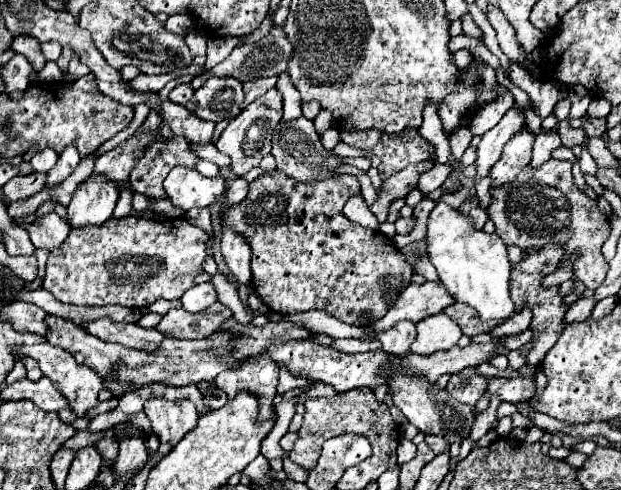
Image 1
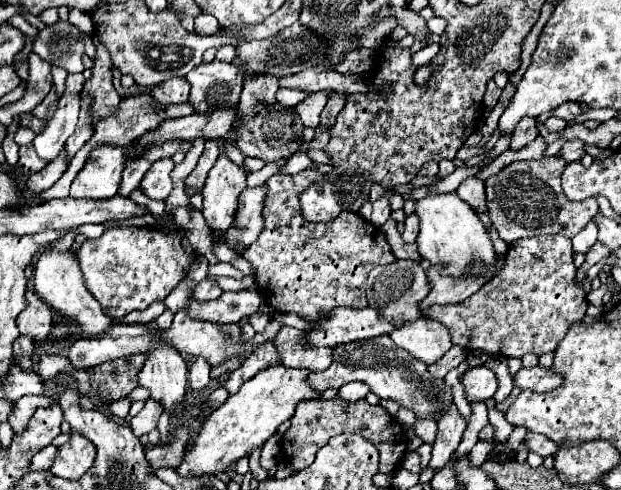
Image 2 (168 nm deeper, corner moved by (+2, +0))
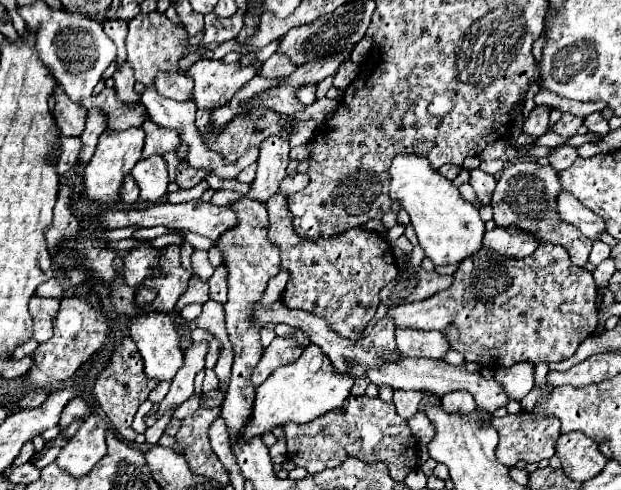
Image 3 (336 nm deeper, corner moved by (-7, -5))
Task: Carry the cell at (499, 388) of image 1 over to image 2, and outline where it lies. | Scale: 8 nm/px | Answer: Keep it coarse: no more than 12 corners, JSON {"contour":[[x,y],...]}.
{"contour":[[522,368],[514,382],[520,390],[548,392],[564,378],[550,368]]}

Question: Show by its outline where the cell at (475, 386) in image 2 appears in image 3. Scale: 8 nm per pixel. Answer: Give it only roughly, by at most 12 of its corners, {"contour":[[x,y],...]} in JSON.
{"contour":[[533,365],[495,371],[495,381],[521,401],[533,389]]}

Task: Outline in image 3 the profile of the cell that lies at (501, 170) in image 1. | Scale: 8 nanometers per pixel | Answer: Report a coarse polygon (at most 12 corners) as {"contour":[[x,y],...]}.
{"contour":[[535,107],[523,123],[529,137],[545,135],[551,109]]}

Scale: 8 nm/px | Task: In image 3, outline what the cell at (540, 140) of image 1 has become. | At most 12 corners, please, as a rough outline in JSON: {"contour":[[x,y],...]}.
{"contour":[[571,113],[553,125],[561,137],[571,137],[583,125],[581,117]]}

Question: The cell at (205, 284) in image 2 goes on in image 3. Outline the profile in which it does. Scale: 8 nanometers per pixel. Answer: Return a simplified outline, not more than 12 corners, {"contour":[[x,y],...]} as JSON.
{"contour":[[219,265],[209,279],[209,297],[227,301],[227,269]]}

